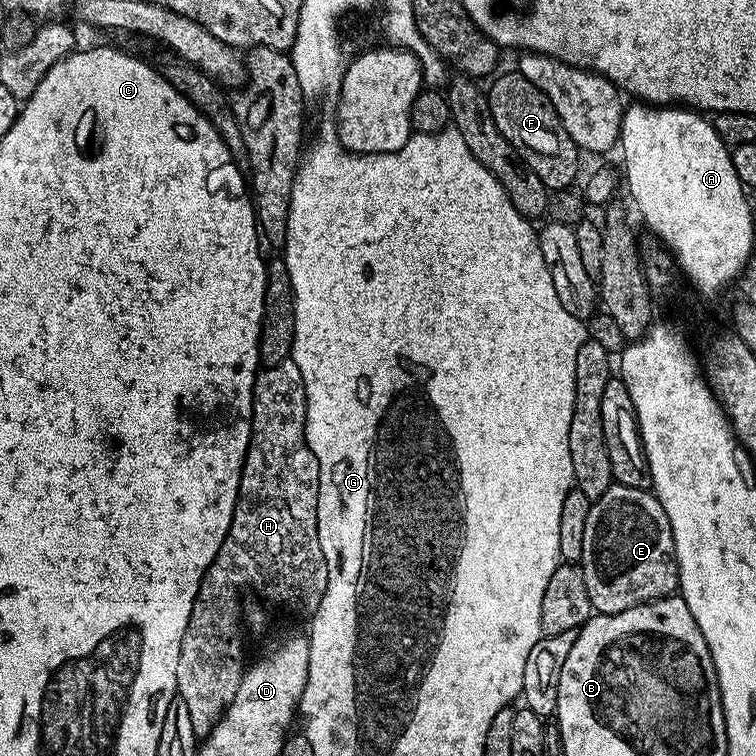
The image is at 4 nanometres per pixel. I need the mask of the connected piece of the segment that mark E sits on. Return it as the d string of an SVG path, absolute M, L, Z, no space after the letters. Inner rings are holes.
M613 482L606 490L606 494L602 494L597 500L592 501L590 514L586 514L586 535L582 538L582 558L578 563L586 578L586 594L590 594L593 609L602 616L618 614L622 610L630 610L639 604L645 604L651 600L660 600L664 596L671 596L680 587L680 567L676 564L676 547L674 546L674 534L670 530L670 518L666 518L666 510L662 510L662 506L656 501L655 495L646 488L622 486Z

